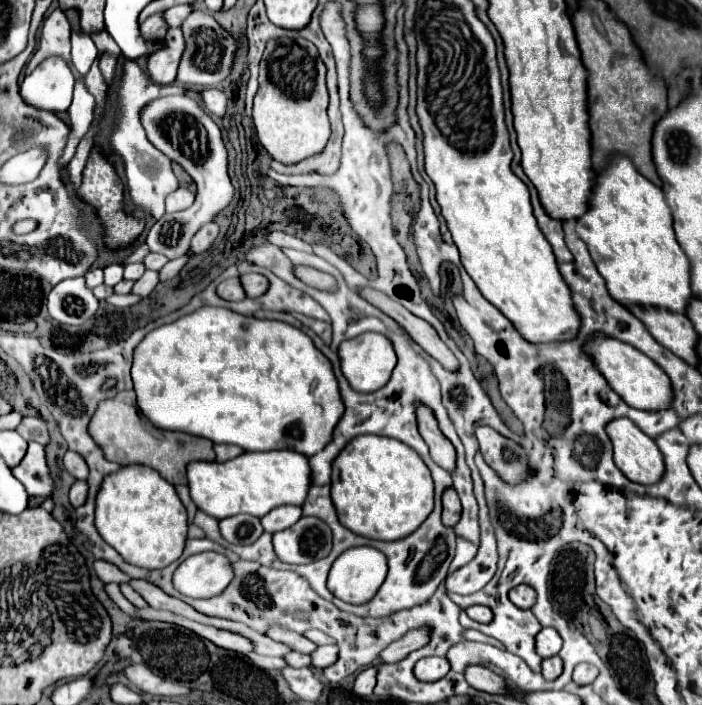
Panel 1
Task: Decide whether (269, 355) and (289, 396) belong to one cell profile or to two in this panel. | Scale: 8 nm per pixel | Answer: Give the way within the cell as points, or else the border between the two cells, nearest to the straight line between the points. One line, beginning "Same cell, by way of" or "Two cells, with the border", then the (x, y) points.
Same cell, by way of (272, 374)

